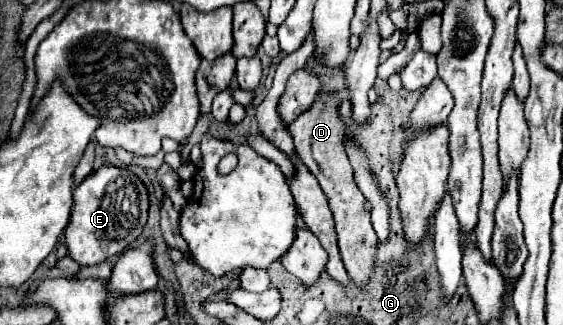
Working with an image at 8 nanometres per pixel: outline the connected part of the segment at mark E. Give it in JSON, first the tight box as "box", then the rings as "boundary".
{"box":[64,164,148,266],"boundary":[[[104,164],[74,190],[72,216],[64,232],[70,258],[74,258],[80,266],[94,266],[102,260],[120,256],[142,234],[148,208],[148,190],[142,180],[126,168]]]}

